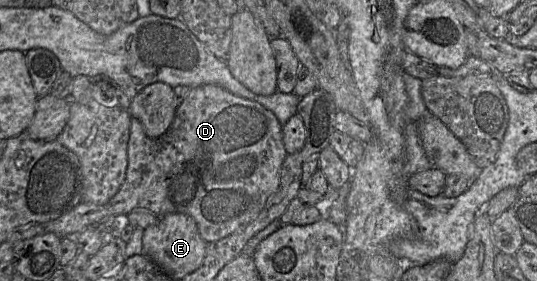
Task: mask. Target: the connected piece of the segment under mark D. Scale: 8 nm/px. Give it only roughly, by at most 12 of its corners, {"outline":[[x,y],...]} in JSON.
{"outline":[[215,84],[170,128],[132,117],[125,180],[46,223],[189,215],[205,242],[255,220],[288,155],[273,112]]}

